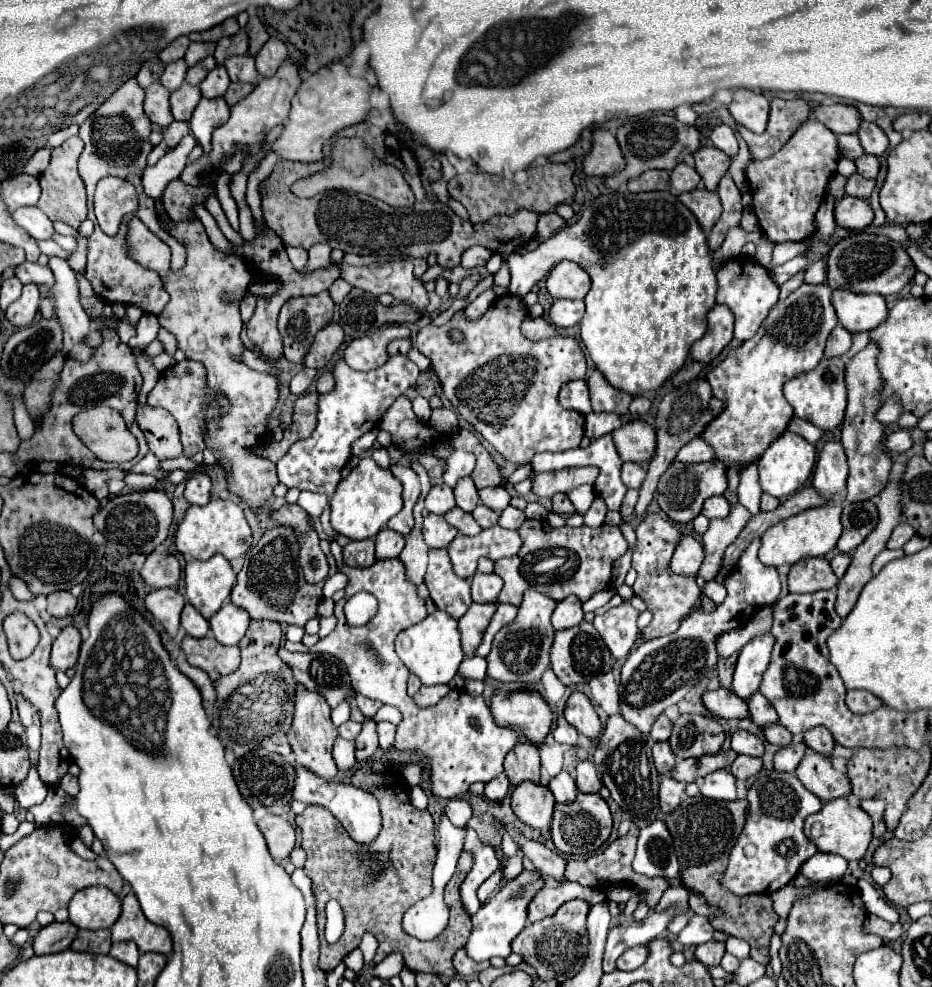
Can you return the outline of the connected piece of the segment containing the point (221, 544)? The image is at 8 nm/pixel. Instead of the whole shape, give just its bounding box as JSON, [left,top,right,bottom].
[175,499,253,561]

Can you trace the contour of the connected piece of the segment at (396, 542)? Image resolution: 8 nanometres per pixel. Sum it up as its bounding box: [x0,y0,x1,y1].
[375,527,405,559]

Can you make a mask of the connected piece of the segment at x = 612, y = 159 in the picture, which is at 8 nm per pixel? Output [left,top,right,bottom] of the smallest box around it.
[583,129,623,177]

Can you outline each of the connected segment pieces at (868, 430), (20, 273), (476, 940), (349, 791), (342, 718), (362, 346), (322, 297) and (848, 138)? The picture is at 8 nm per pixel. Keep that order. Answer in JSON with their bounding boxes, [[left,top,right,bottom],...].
[[843,343,891,503],[15,261,53,287],[465,871,545,961],[293,767,381,849],[331,701,351,727],[345,325,411,371],[279,291,335,365],[839,133,863,159]]

